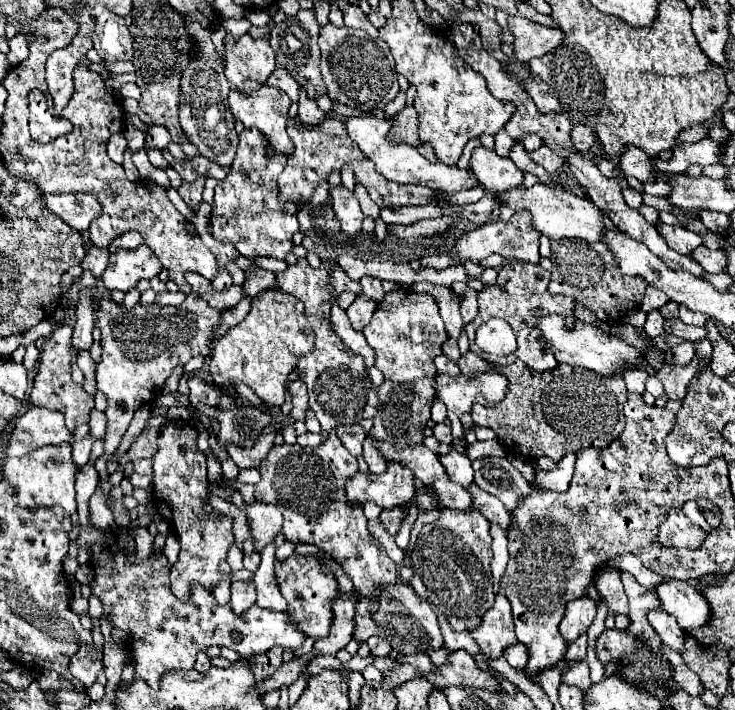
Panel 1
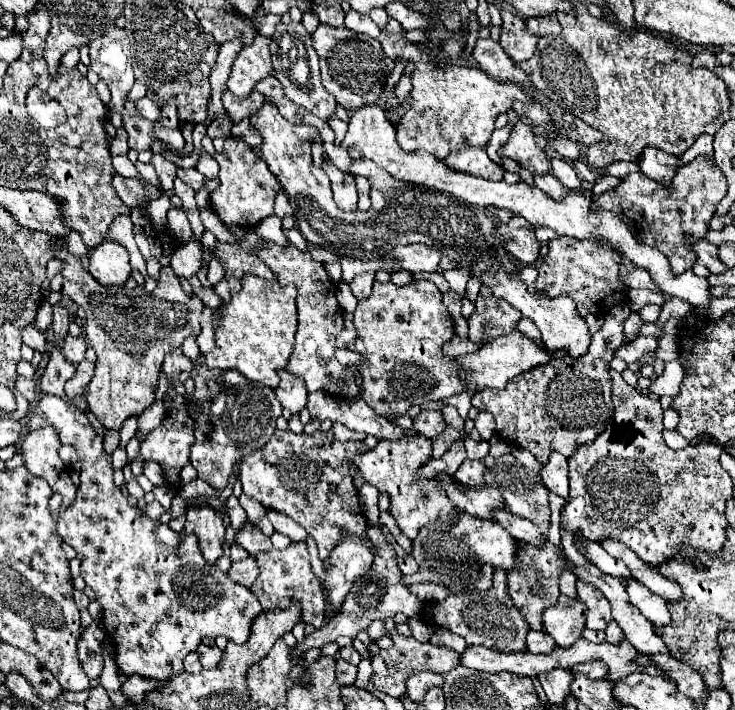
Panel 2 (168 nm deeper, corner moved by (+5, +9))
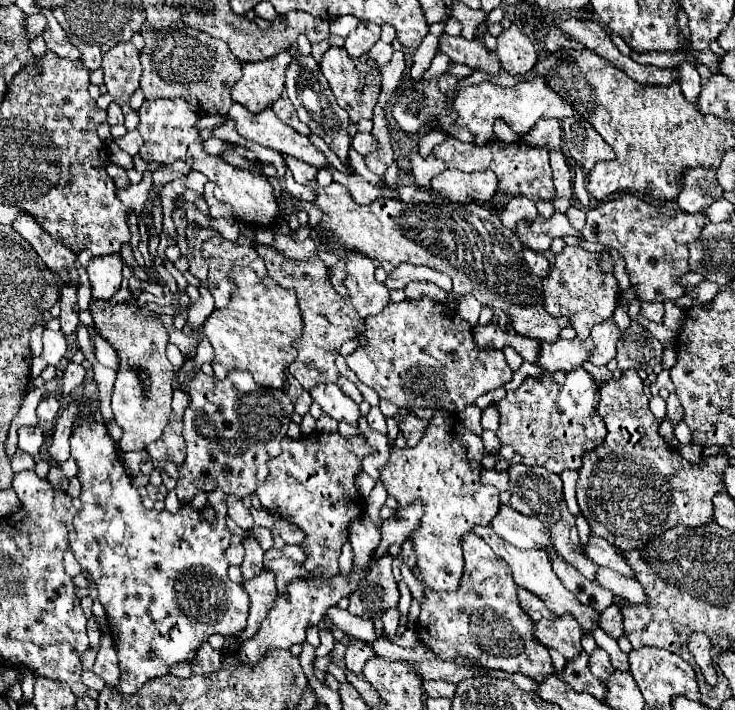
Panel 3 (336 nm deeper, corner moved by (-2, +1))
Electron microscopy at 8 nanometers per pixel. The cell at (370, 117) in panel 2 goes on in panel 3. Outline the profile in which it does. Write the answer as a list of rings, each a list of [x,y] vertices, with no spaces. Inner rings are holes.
[[[358,133],[352,137],[352,147],[360,153],[360,155],[368,155],[372,151],[376,151],[376,141],[372,137],[372,133]]]

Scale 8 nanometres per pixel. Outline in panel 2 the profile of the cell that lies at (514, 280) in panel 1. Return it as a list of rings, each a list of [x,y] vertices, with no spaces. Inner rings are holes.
[[[483,285],[475,301],[475,311],[467,319],[469,339],[477,347],[483,347],[487,341],[503,333],[511,333],[517,327],[519,317],[519,311],[515,311],[507,301],[497,299],[491,287]]]

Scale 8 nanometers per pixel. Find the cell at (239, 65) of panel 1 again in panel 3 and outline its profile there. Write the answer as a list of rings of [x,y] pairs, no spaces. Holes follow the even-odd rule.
[[[280,53],[268,61],[246,63],[242,79],[232,87],[232,101],[244,105],[250,113],[260,113],[272,107],[284,91],[284,71],[290,63],[290,53]]]

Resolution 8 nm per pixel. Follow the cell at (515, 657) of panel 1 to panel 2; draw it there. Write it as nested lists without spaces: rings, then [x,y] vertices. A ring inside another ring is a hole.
[[[539,631],[527,633],[527,651],[529,653],[551,653],[555,649],[555,641]]]

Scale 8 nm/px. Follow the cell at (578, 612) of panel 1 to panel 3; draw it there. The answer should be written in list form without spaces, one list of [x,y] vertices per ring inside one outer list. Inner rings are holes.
[[[564,615],[554,621],[548,621],[548,619],[536,621],[534,637],[538,637],[538,641],[544,647],[552,647],[558,653],[562,653],[566,659],[572,659],[582,651],[580,647],[582,629],[572,615]]]

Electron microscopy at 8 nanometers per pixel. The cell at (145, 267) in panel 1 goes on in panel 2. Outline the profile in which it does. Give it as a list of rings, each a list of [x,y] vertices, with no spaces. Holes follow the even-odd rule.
[[[103,241],[93,249],[89,261],[89,273],[105,287],[123,285],[131,277],[129,253],[119,243]]]

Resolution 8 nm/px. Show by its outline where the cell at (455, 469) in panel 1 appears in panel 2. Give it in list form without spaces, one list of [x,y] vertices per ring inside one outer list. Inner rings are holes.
[[[465,459],[457,473],[455,473],[455,479],[461,481],[463,485],[483,485],[483,471],[485,471],[485,465],[481,461],[473,461],[473,459]]]

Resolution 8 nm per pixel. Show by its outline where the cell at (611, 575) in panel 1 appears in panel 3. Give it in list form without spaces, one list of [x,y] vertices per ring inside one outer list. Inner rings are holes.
[[[522,463],[512,465],[510,469],[510,491],[512,491],[512,499],[510,505],[528,517],[538,517],[546,527],[550,527],[550,535],[552,535],[552,543],[558,549],[558,553],[570,563],[574,565],[586,579],[594,581],[594,575],[598,571],[598,565],[594,565],[590,559],[586,559],[580,551],[580,541],[578,541],[578,533],[576,533],[576,517],[568,511],[566,501],[564,501],[564,493],[562,493],[562,479],[560,475],[554,475],[542,467],[526,467]]]

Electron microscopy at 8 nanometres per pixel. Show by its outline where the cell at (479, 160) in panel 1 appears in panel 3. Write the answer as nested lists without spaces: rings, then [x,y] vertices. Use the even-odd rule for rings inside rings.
[[[446,169],[430,183],[430,197],[442,195],[450,203],[470,203],[470,201],[490,201],[498,187],[494,173],[462,173],[456,169]]]

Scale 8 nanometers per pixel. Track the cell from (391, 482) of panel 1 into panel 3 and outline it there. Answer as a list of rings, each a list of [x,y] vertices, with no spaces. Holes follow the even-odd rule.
[[[436,409],[420,443],[404,449],[392,447],[388,463],[380,469],[380,479],[386,485],[388,495],[394,495],[400,507],[418,499],[422,499],[426,507],[420,529],[412,535],[418,557],[414,575],[432,589],[454,591],[458,587],[464,569],[460,547],[462,535],[470,533],[476,525],[488,525],[500,509],[498,489],[480,483],[480,473],[484,471],[482,459],[486,455],[490,453],[484,449],[482,437],[466,429],[458,421],[458,415]]]

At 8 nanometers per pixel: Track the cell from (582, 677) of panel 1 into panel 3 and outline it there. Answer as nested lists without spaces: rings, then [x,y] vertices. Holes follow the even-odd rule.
[[[600,647],[594,649],[594,653],[590,655],[590,663],[588,665],[590,665],[590,671],[594,673],[594,677],[598,677],[600,681],[606,681],[614,673],[614,667],[610,663],[608,653],[604,649],[600,649]]]

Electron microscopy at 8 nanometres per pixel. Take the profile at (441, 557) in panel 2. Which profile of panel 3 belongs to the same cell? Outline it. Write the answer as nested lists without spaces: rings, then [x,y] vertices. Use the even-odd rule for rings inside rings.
[[[486,525],[486,527],[476,527],[474,533],[480,535],[480,537],[494,549],[494,553],[508,563],[508,567],[512,569],[512,575],[514,575],[516,585],[520,585],[520,587],[528,589],[530,593],[534,593],[536,597],[540,597],[540,599],[544,601],[544,605],[548,605],[550,611],[554,611],[556,615],[566,615],[566,613],[570,613],[574,619],[578,619],[578,623],[580,623],[580,627],[584,629],[584,633],[588,633],[588,635],[594,633],[594,629],[598,627],[600,611],[582,605],[582,603],[574,597],[574,593],[570,593],[570,591],[562,585],[562,581],[558,579],[558,575],[552,571],[550,557],[548,557],[544,551],[536,551],[536,549],[534,549],[534,551],[520,551],[520,549],[512,547],[510,543],[502,541],[502,537],[498,537],[498,535],[490,529],[490,525]]]

